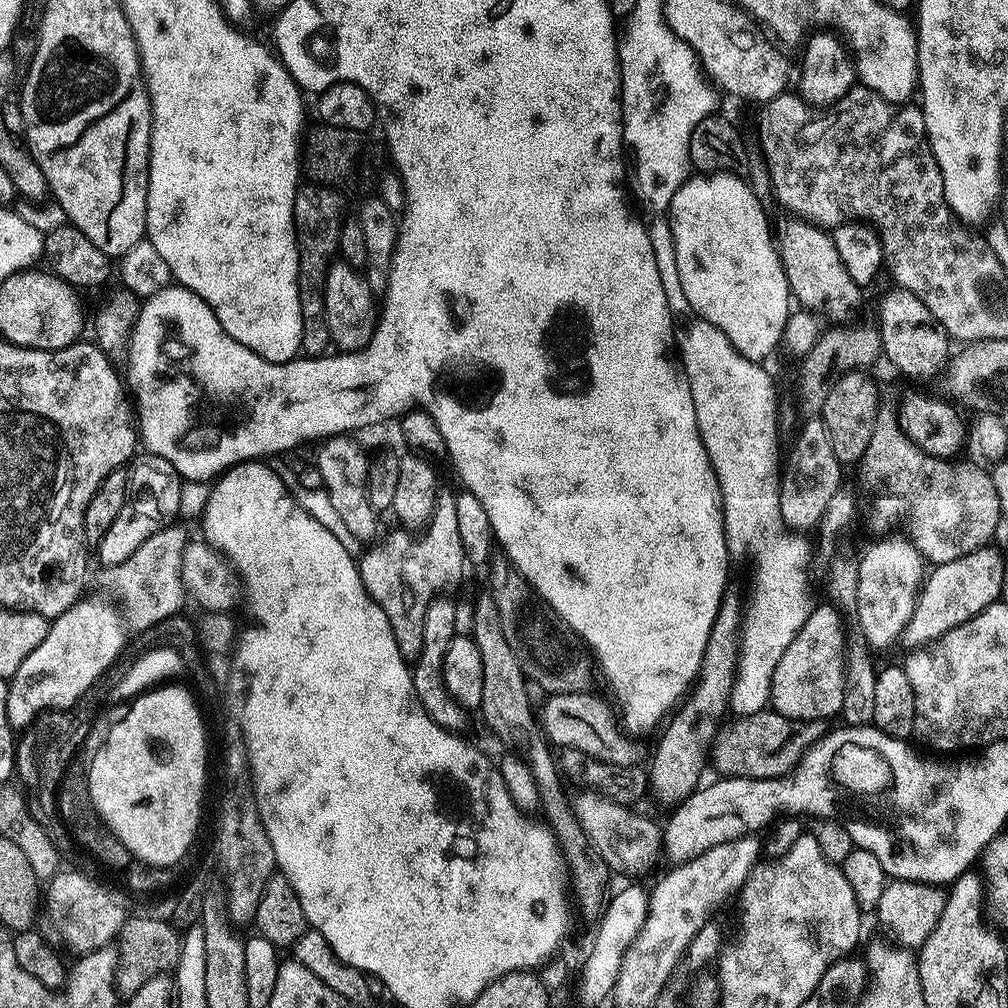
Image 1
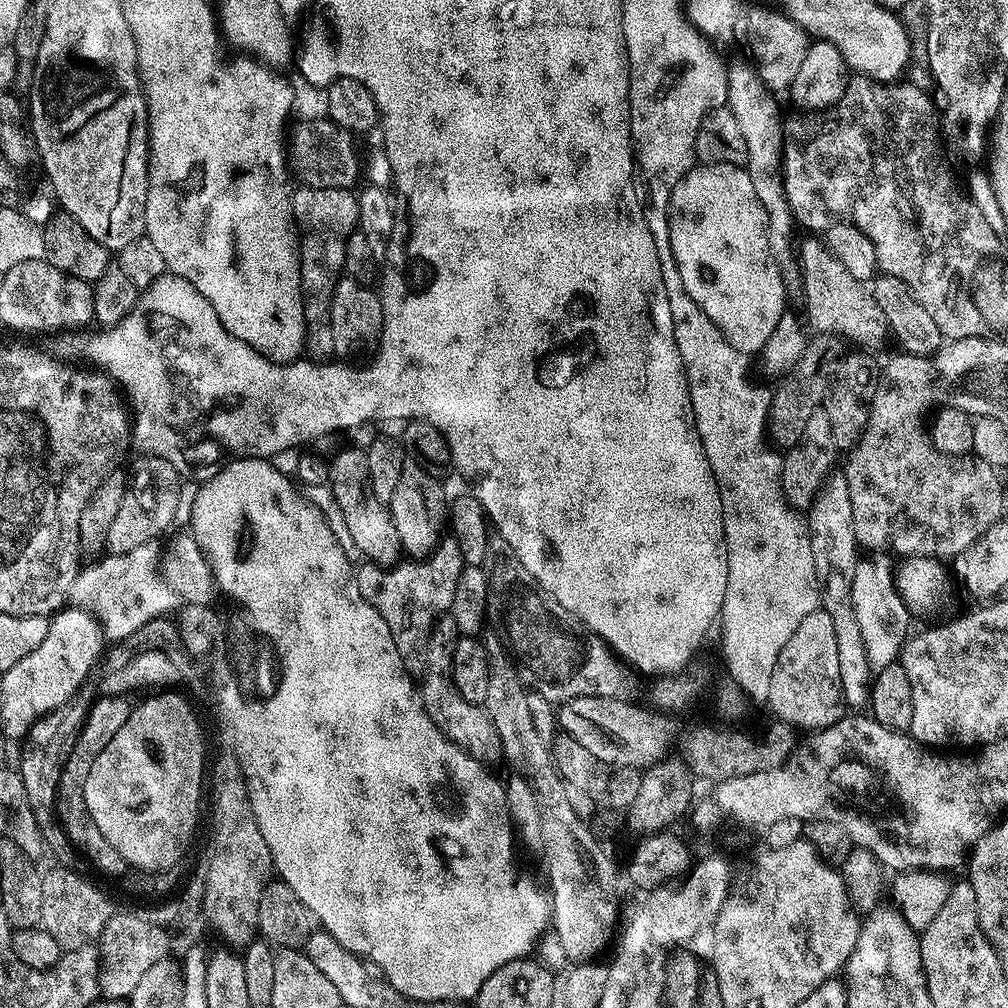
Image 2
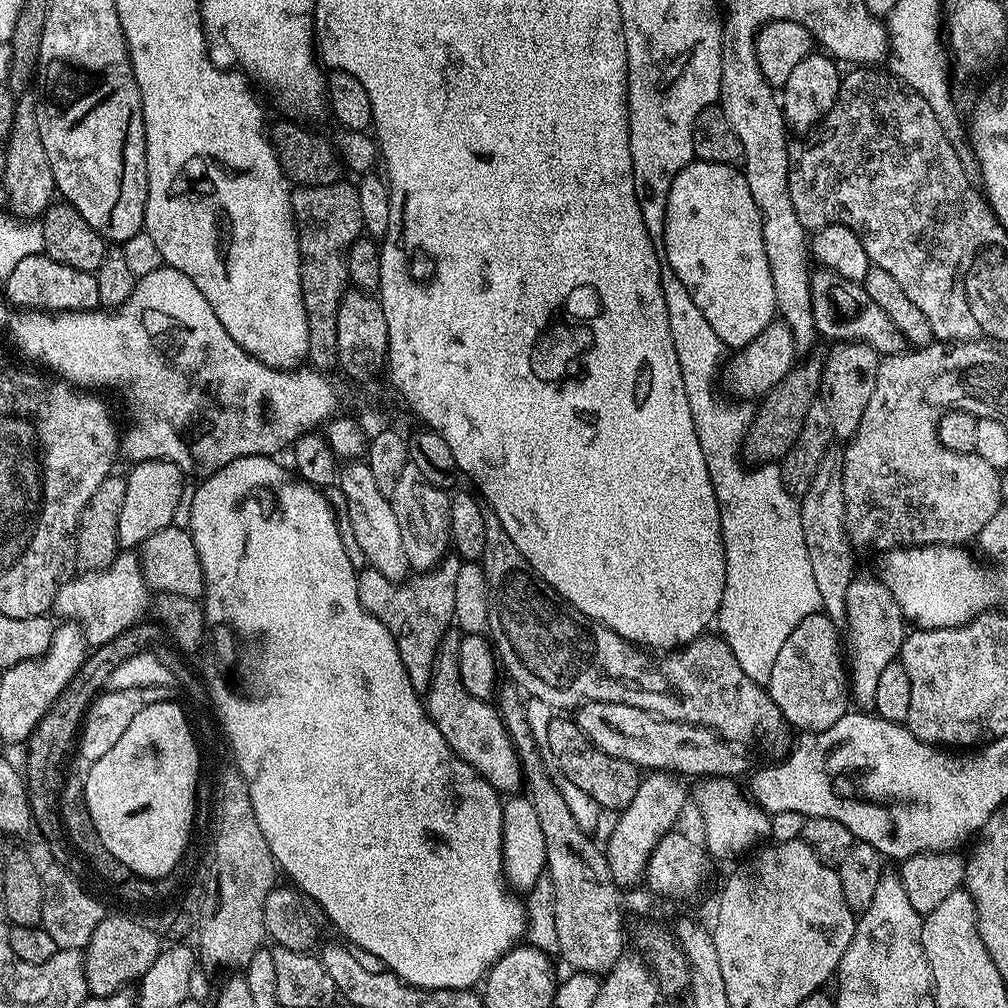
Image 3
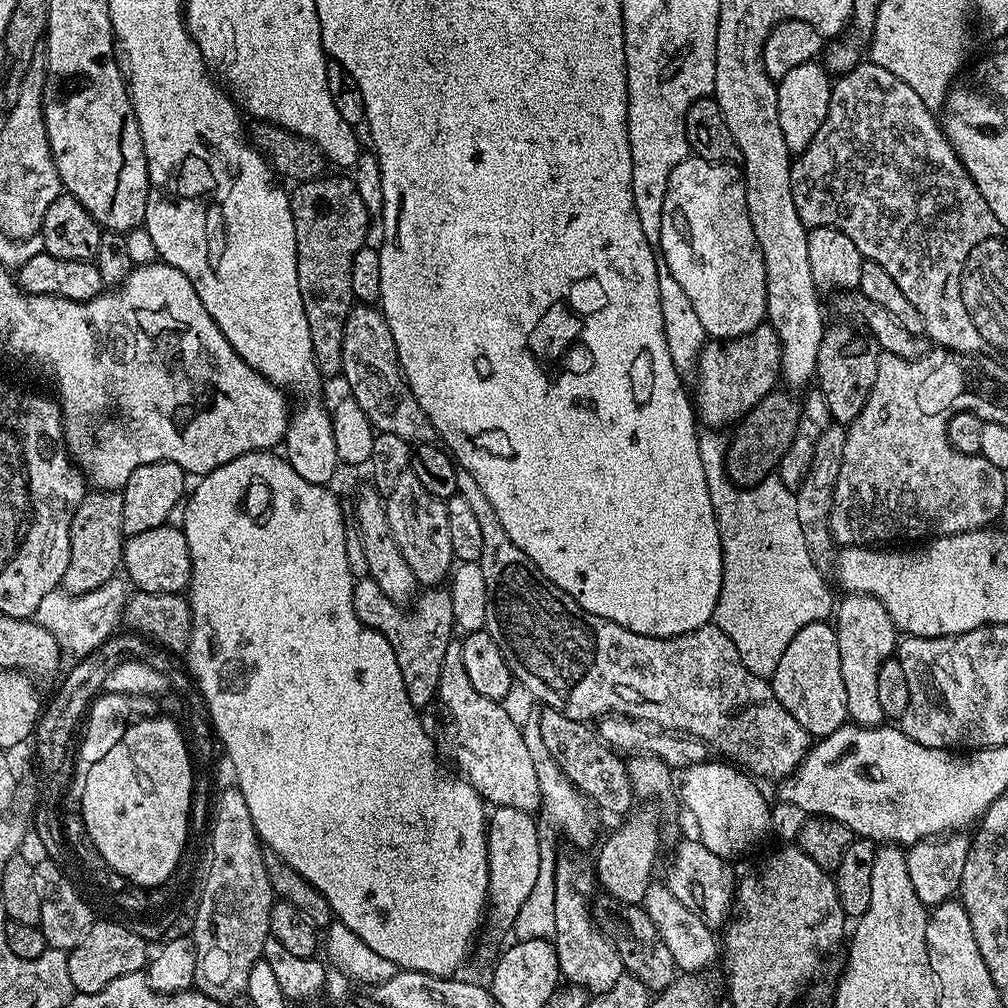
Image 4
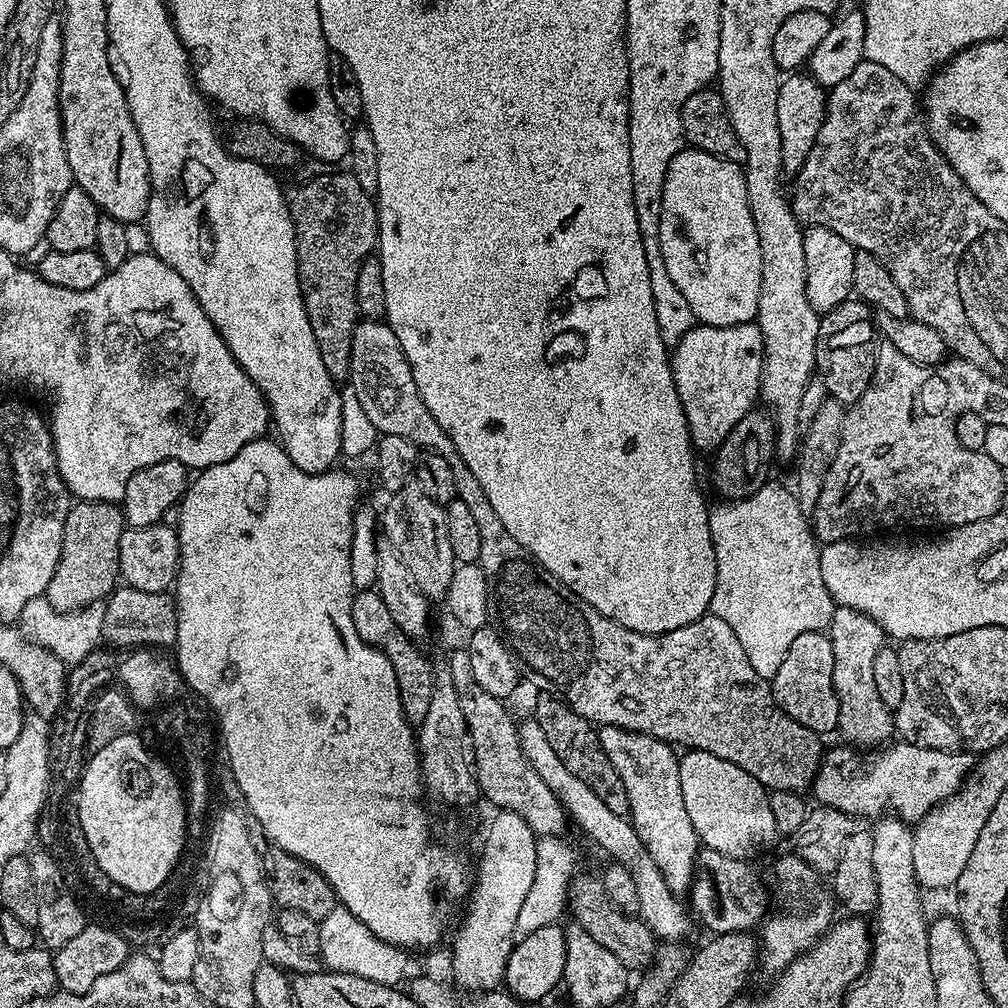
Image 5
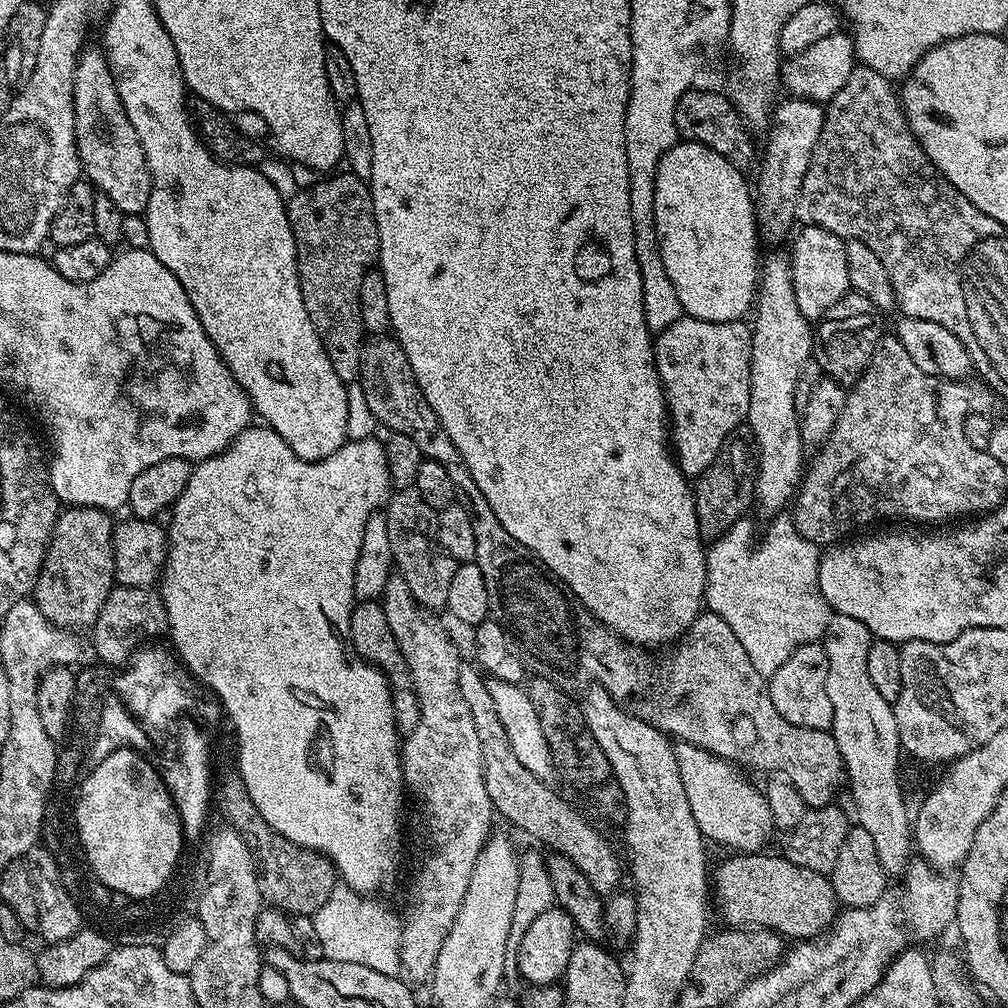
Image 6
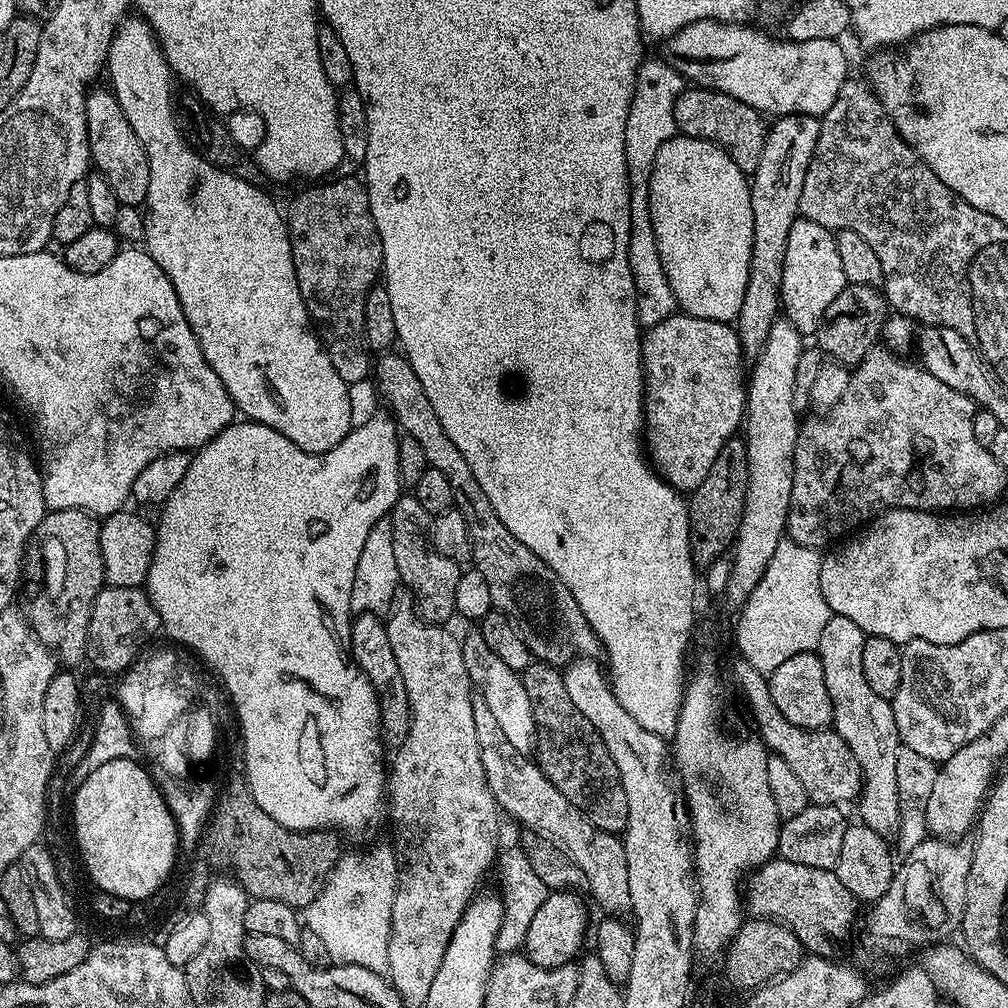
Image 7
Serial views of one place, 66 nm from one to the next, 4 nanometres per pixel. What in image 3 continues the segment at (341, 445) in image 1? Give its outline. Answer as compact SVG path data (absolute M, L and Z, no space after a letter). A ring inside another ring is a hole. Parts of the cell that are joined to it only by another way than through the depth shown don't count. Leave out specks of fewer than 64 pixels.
M348 462L339 469L338 489L344 495L346 515L354 535L362 546L362 552L367 560L367 567L385 576L393 582L403 582L409 579L410 569L406 550L402 550L402 530L398 530L398 518L394 518L394 510L389 497L378 490L374 474L367 462Z

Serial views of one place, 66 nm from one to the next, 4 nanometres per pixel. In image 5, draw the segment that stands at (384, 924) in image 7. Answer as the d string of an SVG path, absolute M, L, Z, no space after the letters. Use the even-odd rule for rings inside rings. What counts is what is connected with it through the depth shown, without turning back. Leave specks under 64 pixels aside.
M337 906L332 909L330 914L326 914L324 920L319 921L319 925L319 959L324 960L325 969L344 974L358 974L358 978L366 978L370 982L382 982L393 986L403 985L403 980L409 979L409 953L394 944L379 940L367 926L358 922L358 918L354 918L354 914L350 914L350 910Z

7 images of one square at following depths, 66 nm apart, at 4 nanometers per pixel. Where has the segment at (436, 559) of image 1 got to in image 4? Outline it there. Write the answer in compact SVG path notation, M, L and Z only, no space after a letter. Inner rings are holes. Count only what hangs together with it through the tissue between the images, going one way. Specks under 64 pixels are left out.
M365 578L353 583L352 601L361 624L382 633L390 646L394 646L398 670L402 670L402 682L406 682L406 694L410 694L410 702L415 708L424 710L431 700L437 699L446 646L453 640L452 630L457 627L449 589L444 586L429 587L421 591L408 607L394 603L389 596L382 594L378 582Z

